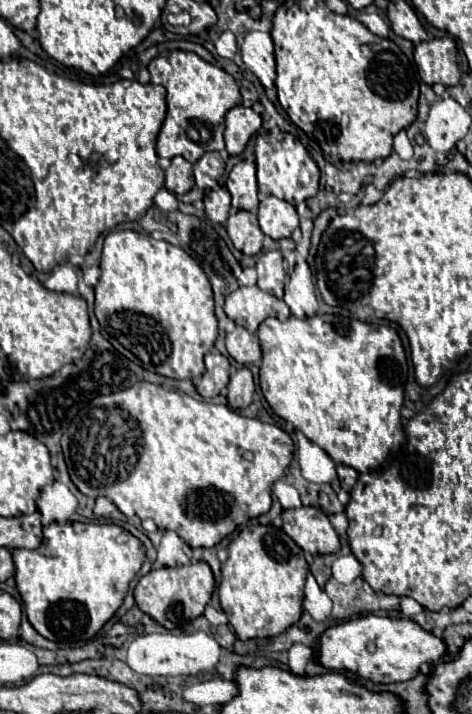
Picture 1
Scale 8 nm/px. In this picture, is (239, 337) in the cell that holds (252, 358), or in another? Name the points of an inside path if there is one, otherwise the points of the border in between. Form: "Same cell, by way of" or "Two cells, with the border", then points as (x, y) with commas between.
Same cell, by way of (248, 347)

